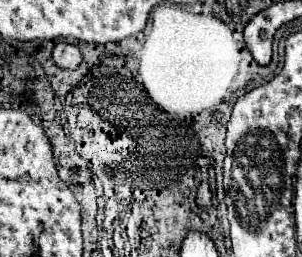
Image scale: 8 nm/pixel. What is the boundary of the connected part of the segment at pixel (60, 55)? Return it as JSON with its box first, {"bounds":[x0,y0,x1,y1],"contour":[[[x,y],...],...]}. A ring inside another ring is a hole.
{"bounds":[52,41,82,69],"contour":[[[60,41],[60,43],[56,43],[56,47],[52,51],[52,59],[62,69],[76,69],[82,61],[82,53],[76,45]]]}

